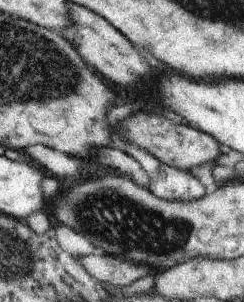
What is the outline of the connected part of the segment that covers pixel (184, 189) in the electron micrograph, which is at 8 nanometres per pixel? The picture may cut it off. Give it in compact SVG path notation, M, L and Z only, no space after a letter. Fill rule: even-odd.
M121 142L121 146L143 166L149 178L147 188L158 198L169 201L177 199L183 202L205 195L205 186L191 174L191 171L161 163L148 151L135 144Z

